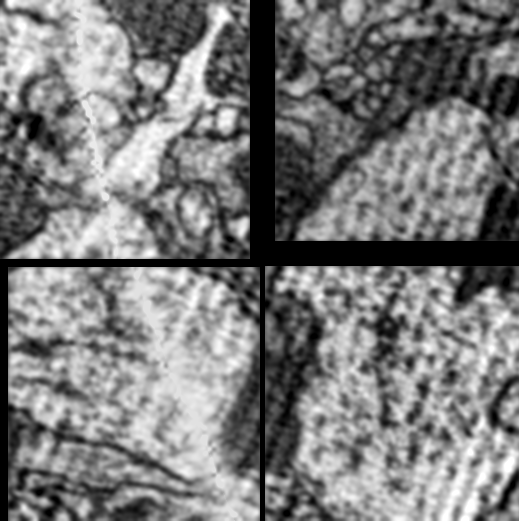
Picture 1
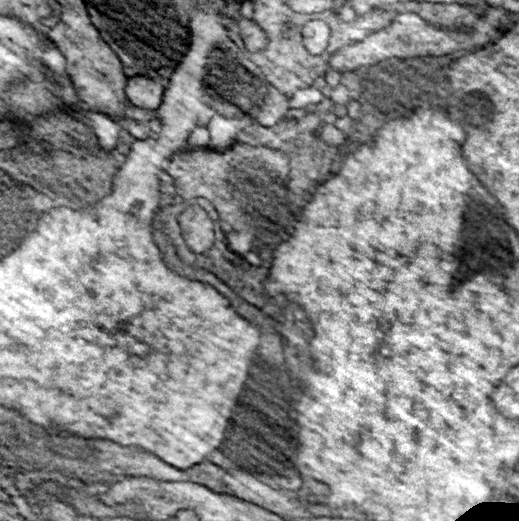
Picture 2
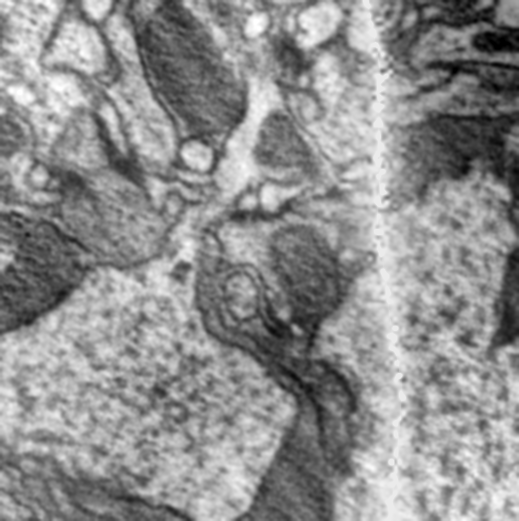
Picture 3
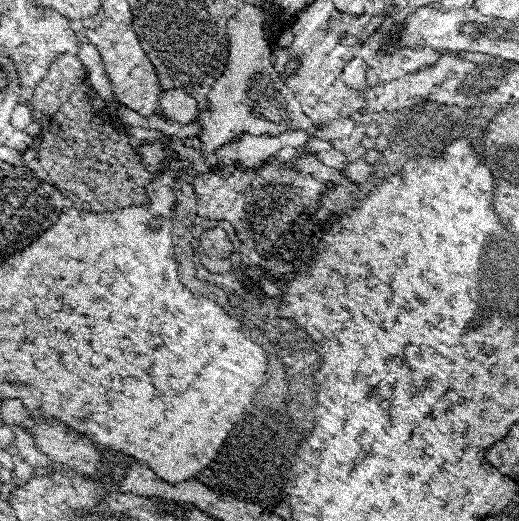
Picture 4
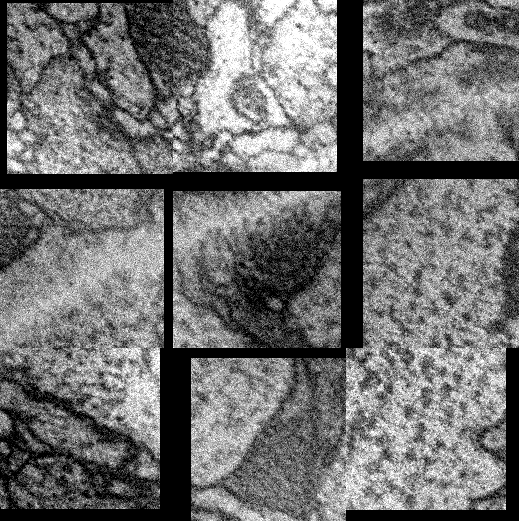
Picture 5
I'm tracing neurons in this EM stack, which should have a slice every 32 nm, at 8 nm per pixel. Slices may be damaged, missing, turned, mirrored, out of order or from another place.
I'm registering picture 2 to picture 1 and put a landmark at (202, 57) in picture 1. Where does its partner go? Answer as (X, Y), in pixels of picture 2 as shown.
(193, 72)

